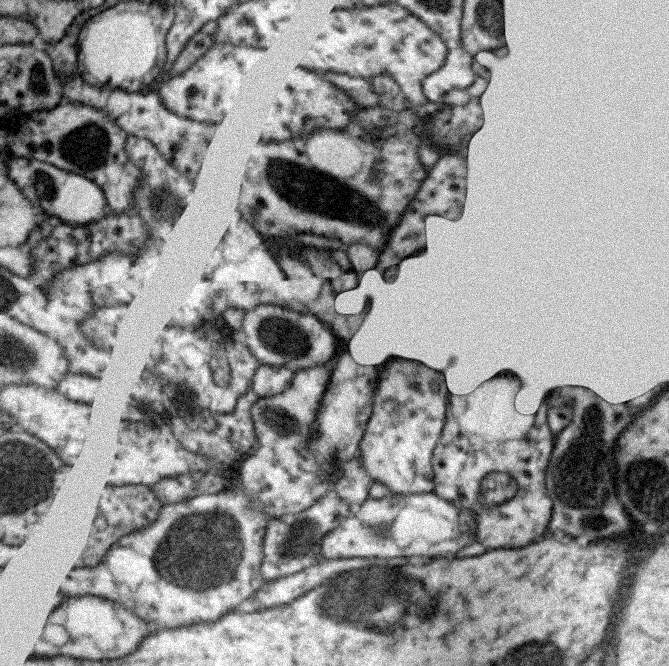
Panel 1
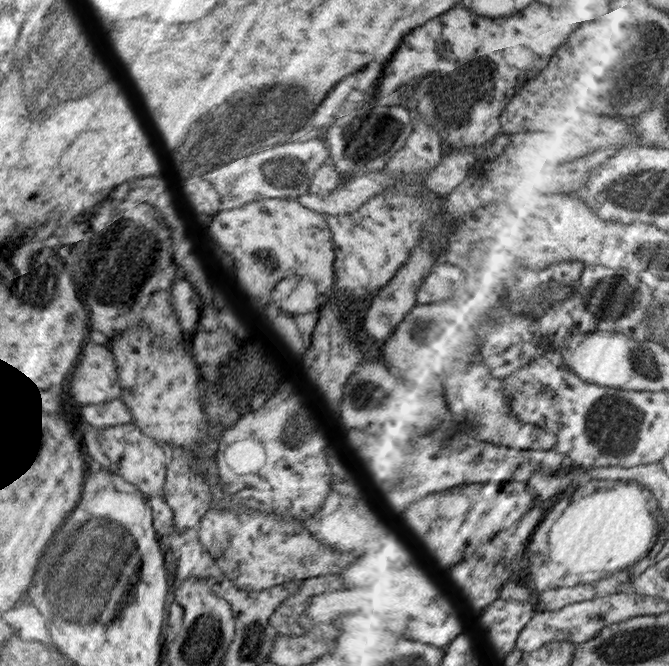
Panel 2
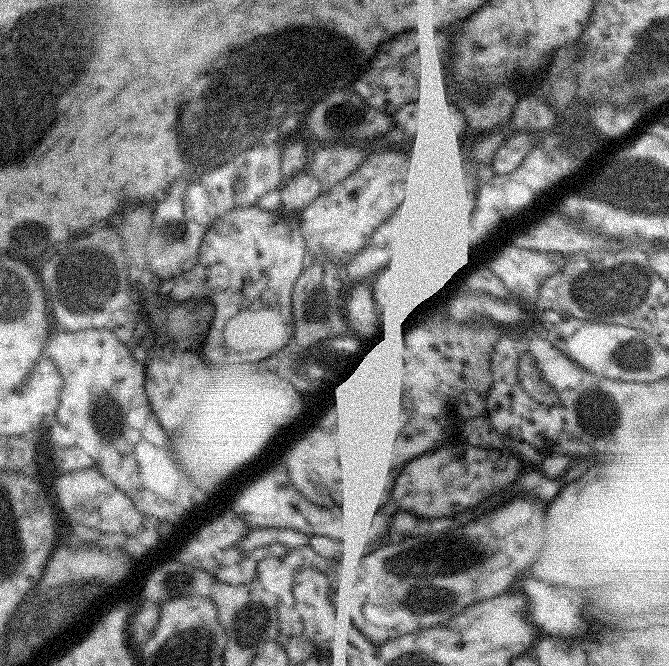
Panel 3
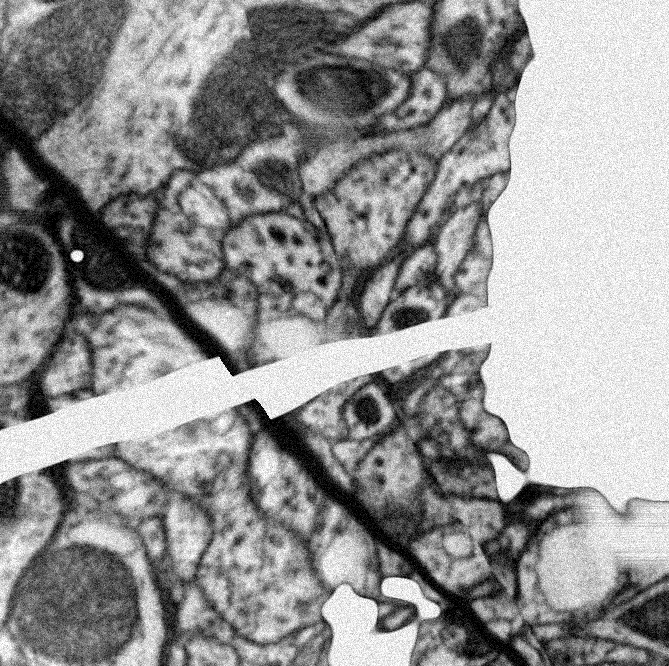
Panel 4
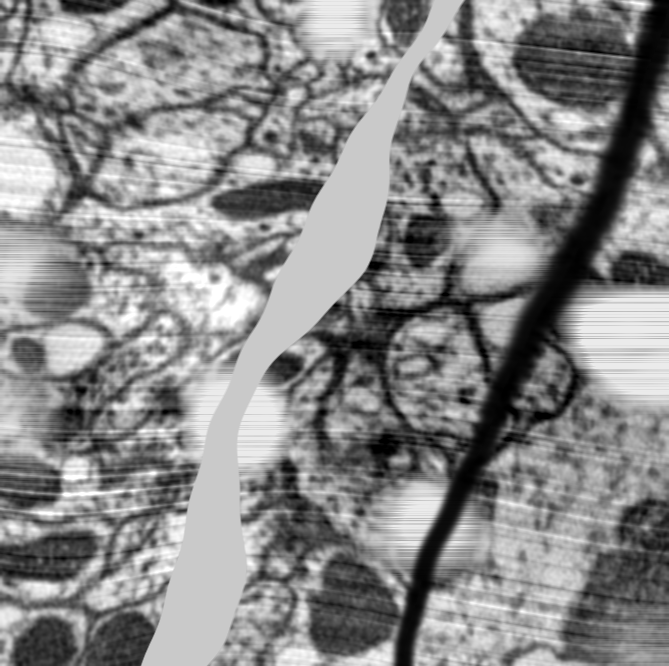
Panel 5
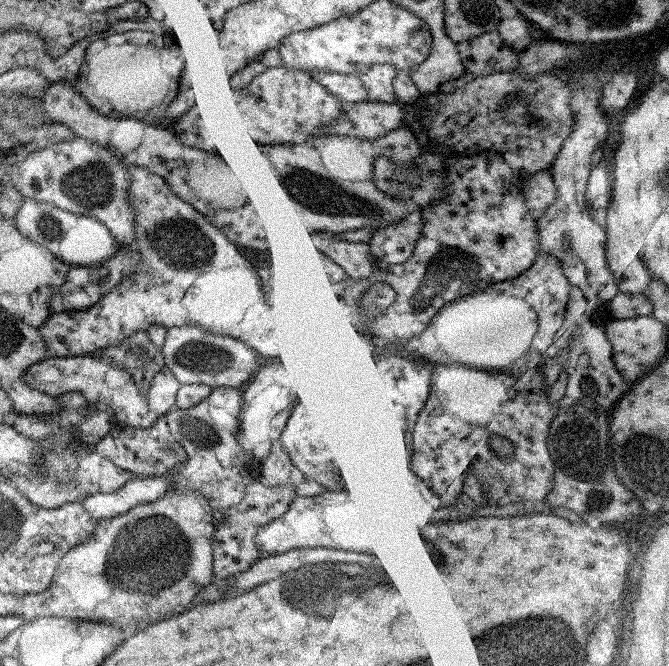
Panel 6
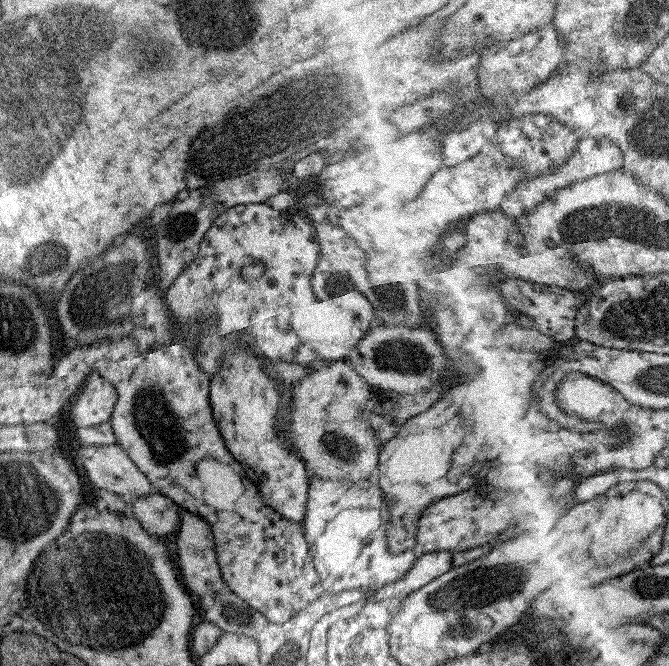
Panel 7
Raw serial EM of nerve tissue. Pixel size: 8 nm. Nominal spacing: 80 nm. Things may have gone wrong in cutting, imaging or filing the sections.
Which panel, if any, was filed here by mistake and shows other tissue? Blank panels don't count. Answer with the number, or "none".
none

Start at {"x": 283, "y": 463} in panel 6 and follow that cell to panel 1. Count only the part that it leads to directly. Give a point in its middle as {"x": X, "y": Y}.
{"x": 352, "y": 486}

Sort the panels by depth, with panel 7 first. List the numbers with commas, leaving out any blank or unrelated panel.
7, 3, 4, 2, 5, 1, 6

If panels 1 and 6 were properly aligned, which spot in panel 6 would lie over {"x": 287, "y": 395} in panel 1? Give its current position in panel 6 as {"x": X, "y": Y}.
{"x": 201, "y": 407}

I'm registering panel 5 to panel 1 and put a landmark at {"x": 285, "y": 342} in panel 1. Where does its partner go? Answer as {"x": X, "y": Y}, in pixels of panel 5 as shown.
{"x": 280, "y": 374}

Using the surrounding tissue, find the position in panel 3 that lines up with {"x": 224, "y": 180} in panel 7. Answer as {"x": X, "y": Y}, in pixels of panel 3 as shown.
{"x": 215, "y": 175}

